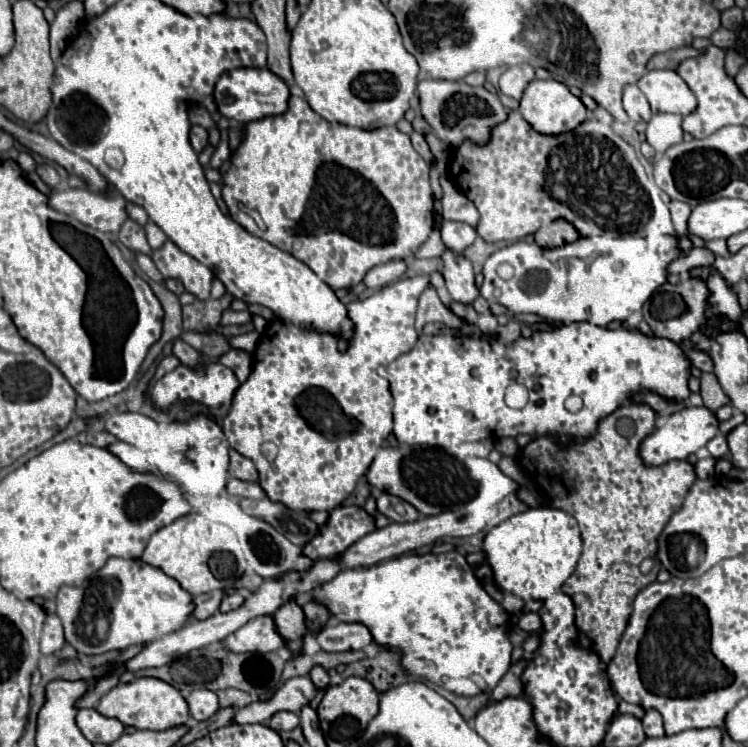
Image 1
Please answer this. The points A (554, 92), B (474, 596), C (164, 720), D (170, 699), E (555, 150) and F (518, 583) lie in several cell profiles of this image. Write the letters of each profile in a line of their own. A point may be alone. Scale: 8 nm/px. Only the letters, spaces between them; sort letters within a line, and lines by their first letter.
A
B
C D
E
F

